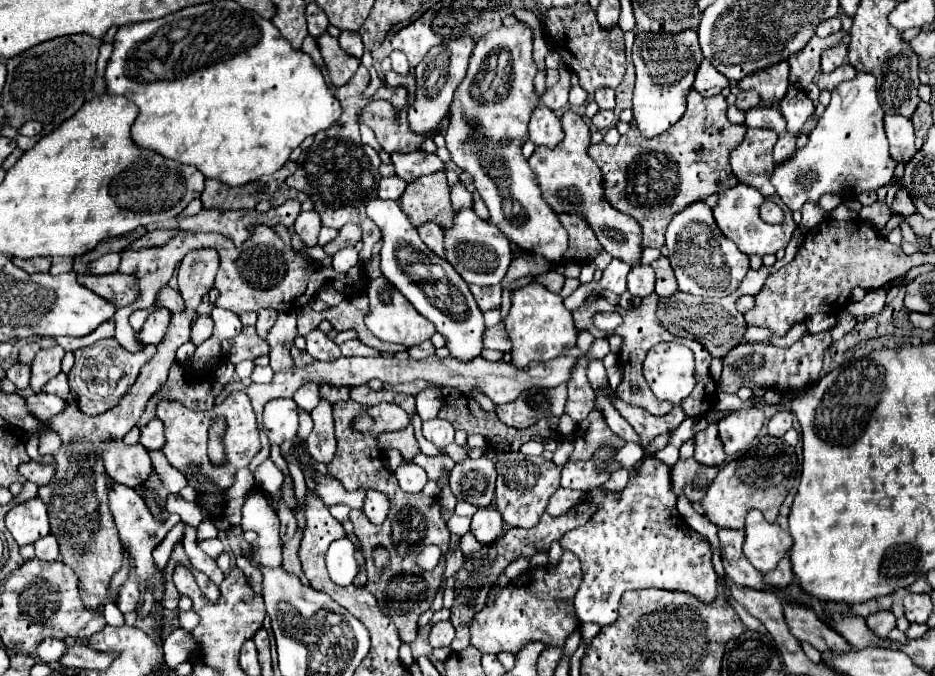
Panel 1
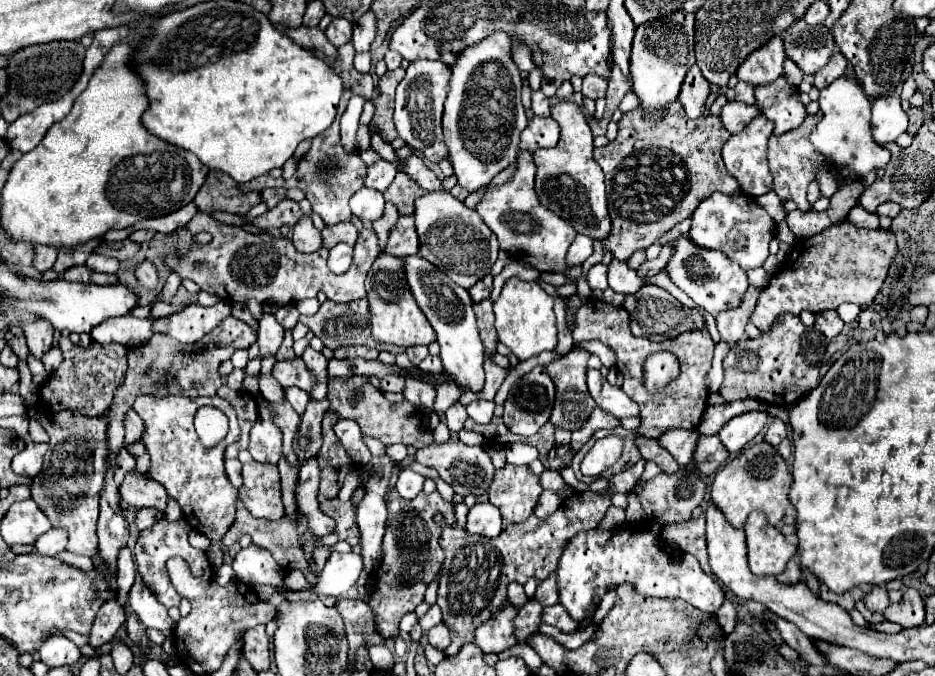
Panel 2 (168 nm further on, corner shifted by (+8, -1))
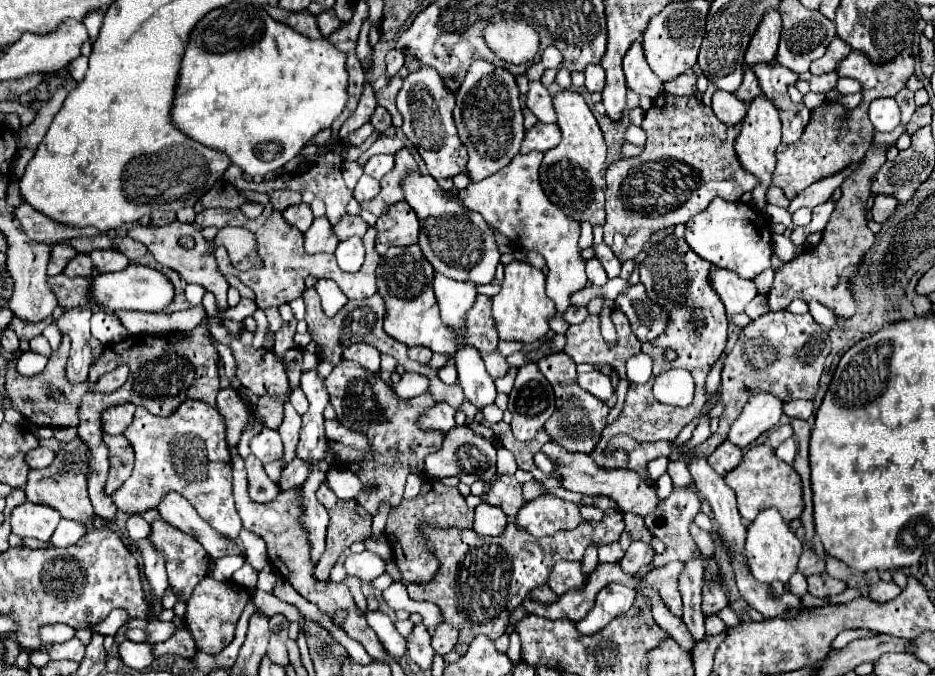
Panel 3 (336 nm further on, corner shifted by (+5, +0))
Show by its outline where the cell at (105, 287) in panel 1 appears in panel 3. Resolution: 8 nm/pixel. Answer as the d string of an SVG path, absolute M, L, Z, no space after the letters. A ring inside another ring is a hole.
M77 253L63 271L67 277L89 277L91 275L91 259L87 253Z

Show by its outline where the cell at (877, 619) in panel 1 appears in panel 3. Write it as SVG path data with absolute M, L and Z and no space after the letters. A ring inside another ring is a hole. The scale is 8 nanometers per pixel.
M877 581L875 587L871 587L871 591L869 591L871 599L873 599L873 601L879 601L879 603L891 601L891 599L895 599L899 593L901 593L901 589L899 589L893 581L889 581L889 583L887 583L887 581Z

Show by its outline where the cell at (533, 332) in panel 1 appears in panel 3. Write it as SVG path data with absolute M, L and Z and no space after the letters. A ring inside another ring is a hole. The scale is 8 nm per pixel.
M511 261L505 265L505 281L501 293L493 297L491 315L503 341L521 341L529 345L541 339L549 331L549 317L555 315L555 303L545 295L545 273L523 261Z

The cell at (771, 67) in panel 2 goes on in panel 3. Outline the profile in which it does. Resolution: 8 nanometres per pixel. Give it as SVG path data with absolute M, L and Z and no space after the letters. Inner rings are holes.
M769 9L761 19L759 29L749 41L749 47L745 51L745 61L749 65L755 65L759 61L771 63L775 59L779 33L781 33L781 15L777 9Z

